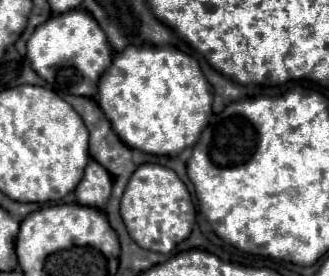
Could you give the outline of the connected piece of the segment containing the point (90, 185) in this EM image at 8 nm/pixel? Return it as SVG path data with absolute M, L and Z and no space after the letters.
M90 161L84 169L84 177L76 187L76 199L80 205L102 209L110 197L112 179L110 173L96 161Z

